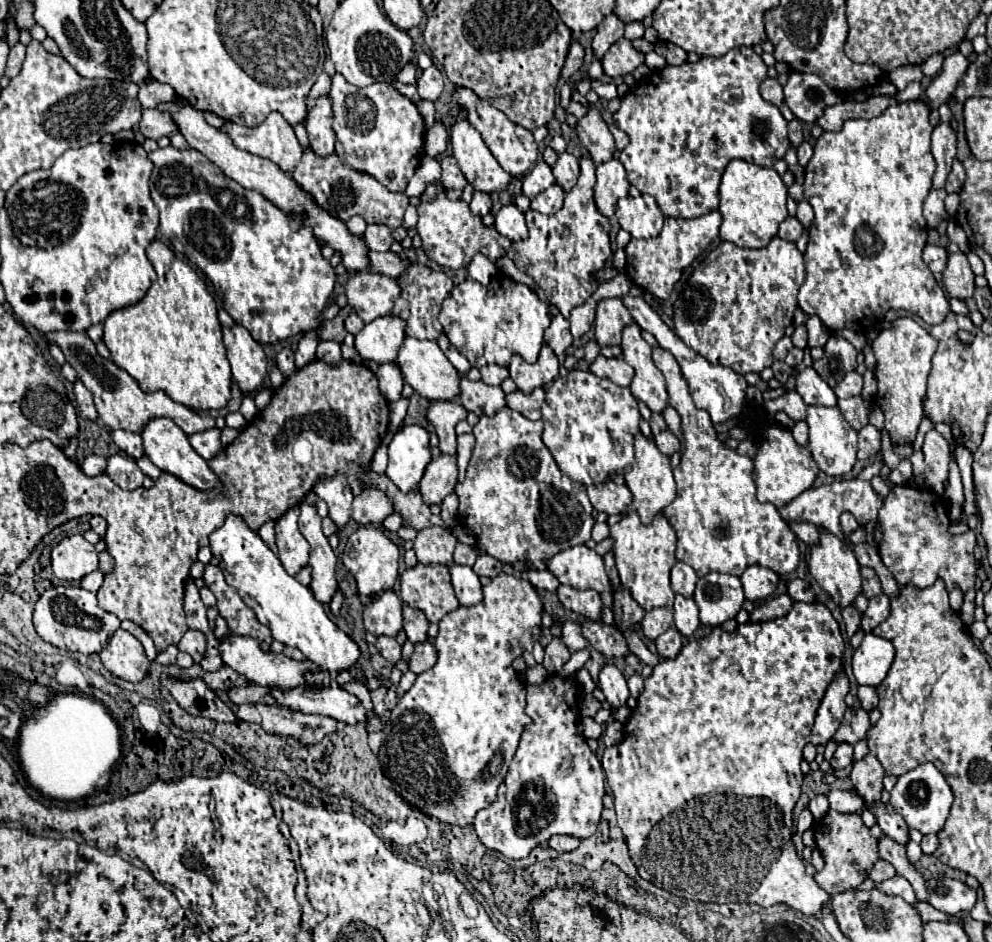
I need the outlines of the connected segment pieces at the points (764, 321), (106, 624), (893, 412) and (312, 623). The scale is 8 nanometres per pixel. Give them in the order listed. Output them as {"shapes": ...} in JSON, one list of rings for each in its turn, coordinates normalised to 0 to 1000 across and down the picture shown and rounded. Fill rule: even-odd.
{"shapes":[[[[779,253],[771,263],[755,265],[737,257],[727,257],[719,263],[705,282],[699,285],[689,310],[678,323],[680,355],[707,376],[717,386],[739,391],[743,397],[767,395],[779,386],[779,369],[789,359],[791,348],[799,344],[799,331],[803,327],[803,310],[811,297],[811,278],[799,257]]],[[[53,622],[49,624],[35,641],[33,648],[33,665],[37,673],[61,688],[61,690],[72,690],[72,692],[82,692],[86,696],[102,692],[114,671],[120,667],[120,656],[98,641],[98,633],[94,628],[88,628],[80,622]]],[[[906,338],[898,348],[888,350],[878,367],[884,380],[884,389],[880,395],[886,408],[882,429],[886,429],[892,439],[892,454],[896,456],[902,471],[920,471],[926,448],[930,444],[934,399],[939,393],[941,372],[945,372],[945,361],[920,338]]],[[[229,546],[227,556],[223,561],[219,561],[213,569],[211,569],[211,582],[215,586],[217,592],[221,592],[221,601],[225,603],[227,616],[233,624],[237,624],[241,628],[241,633],[245,635],[245,639],[257,648],[259,656],[263,662],[267,662],[273,673],[275,679],[287,684],[287,686],[297,686],[301,688],[309,701],[314,701],[316,705],[320,705],[326,713],[344,713],[344,711],[352,711],[354,707],[358,707],[364,699],[364,690],[360,686],[358,679],[354,679],[346,669],[340,667],[338,660],[334,660],[334,656],[328,652],[328,645],[316,635],[314,626],[305,620],[301,620],[295,611],[287,609],[281,592],[271,584],[271,580],[263,573],[263,569],[259,565],[255,565],[247,552],[243,548],[237,546]]]]}

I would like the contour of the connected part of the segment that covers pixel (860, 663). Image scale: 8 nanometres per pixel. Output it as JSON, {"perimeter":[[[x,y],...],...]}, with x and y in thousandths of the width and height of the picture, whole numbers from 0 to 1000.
{"perimeter":[[[874,671],[860,694],[860,715],[864,726],[886,728],[900,705],[902,688],[896,679]]]}

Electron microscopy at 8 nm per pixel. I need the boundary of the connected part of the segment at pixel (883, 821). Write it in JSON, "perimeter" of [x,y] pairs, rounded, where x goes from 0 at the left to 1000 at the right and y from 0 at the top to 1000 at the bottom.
{"perimeter":[[[884,851],[884,856],[880,858],[880,864],[884,868],[884,875],[888,877],[890,885],[906,896],[914,896],[916,894],[916,877],[912,875],[912,870],[908,868],[908,864],[904,864],[900,860],[900,856]]]}

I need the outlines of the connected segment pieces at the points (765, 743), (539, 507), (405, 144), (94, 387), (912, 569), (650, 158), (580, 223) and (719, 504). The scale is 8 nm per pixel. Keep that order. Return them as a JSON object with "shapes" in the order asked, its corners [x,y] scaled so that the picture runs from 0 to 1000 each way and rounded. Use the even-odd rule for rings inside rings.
{"shapes":[[[[799,639],[799,645],[795,652],[777,660],[763,660],[763,662],[753,660],[745,665],[741,671],[719,667],[717,673],[705,679],[693,682],[682,699],[666,701],[658,709],[658,715],[650,722],[650,732],[642,743],[642,752],[638,754],[636,764],[630,769],[628,788],[622,792],[610,794],[610,800],[606,805],[608,815],[612,820],[612,830],[618,841],[624,879],[630,885],[634,907],[646,932],[693,955],[723,958],[723,960],[753,958],[753,960],[765,960],[771,964],[779,960],[793,960],[809,968],[811,972],[826,972],[830,968],[838,951],[824,941],[820,930],[811,926],[811,917],[803,909],[803,902],[799,898],[797,883],[799,883],[799,856],[805,849],[807,832],[809,832],[809,822],[805,815],[809,807],[809,792],[816,788],[822,756],[828,747],[828,741],[834,728],[838,726],[842,715],[848,713],[850,690],[852,686],[850,686],[846,662],[832,641]]],[[[507,433],[497,444],[485,442],[483,450],[477,452],[481,471],[471,495],[471,505],[459,518],[463,527],[463,550],[481,571],[481,580],[507,599],[531,592],[533,603],[547,603],[547,597],[549,592],[553,592],[553,588],[561,588],[582,577],[590,577],[596,571],[596,561],[600,552],[596,548],[598,537],[592,529],[590,516],[578,512],[564,499],[555,480],[545,469],[545,459],[545,446],[531,446],[515,433]]],[[[344,79],[336,81],[332,104],[336,108],[336,123],[338,123],[336,125],[336,138],[340,142],[338,161],[340,161],[342,170],[354,180],[360,180],[360,183],[376,187],[392,204],[408,204],[410,193],[412,193],[412,189],[416,187],[416,183],[418,183],[418,178],[422,174],[418,170],[426,163],[428,132],[426,132],[426,123],[422,121],[420,113],[412,104],[402,100],[390,87],[378,87],[374,91],[360,93],[360,91],[348,87],[348,83]]],[[[57,350],[57,352],[45,352],[47,363],[57,365],[68,384],[76,391],[80,403],[86,408],[86,412],[94,418],[100,446],[104,448],[104,454],[108,459],[112,456],[128,456],[128,459],[140,459],[142,448],[148,448],[150,444],[156,442],[168,442],[172,444],[186,461],[197,461],[197,459],[207,459],[217,452],[217,446],[211,442],[201,442],[199,437],[191,435],[184,429],[174,427],[166,416],[144,416],[134,399],[130,399],[124,391],[120,391],[114,382],[106,382],[100,378],[96,372],[94,361],[88,357],[88,352],[72,352],[72,350]]],[[[918,514],[902,516],[900,522],[890,531],[884,554],[886,554],[888,567],[890,567],[890,571],[884,580],[884,586],[886,586],[888,597],[894,601],[894,605],[902,611],[904,620],[922,622],[922,624],[930,626],[930,624],[939,622],[945,616],[945,609],[947,609],[957,628],[961,624],[969,624],[969,628],[975,628],[975,626],[981,624],[981,620],[983,620],[983,592],[981,592],[983,567],[979,563],[975,563],[971,567],[957,566],[956,559],[959,554],[955,540],[943,522],[932,520],[932,518],[922,518]]],[[[743,49],[739,53],[735,53],[733,57],[725,59],[725,62],[707,62],[705,66],[697,68],[697,66],[691,66],[686,70],[670,70],[668,74],[660,76],[654,85],[650,87],[644,87],[642,91],[638,91],[634,96],[634,100],[626,106],[626,115],[618,121],[618,132],[628,138],[632,144],[634,144],[634,155],[626,161],[624,170],[626,174],[630,176],[632,180],[632,187],[634,187],[634,193],[646,204],[646,206],[654,206],[660,210],[662,219],[666,221],[666,225],[674,231],[705,231],[709,227],[715,227],[719,223],[723,223],[725,219],[725,191],[727,191],[727,185],[731,180],[731,176],[741,170],[741,168],[747,168],[747,170],[753,170],[757,174],[763,174],[763,176],[769,176],[769,178],[777,178],[783,170],[787,170],[795,157],[795,146],[793,146],[793,127],[787,123],[785,115],[777,108],[771,108],[765,100],[765,91],[767,87],[773,83],[773,70],[771,66],[767,64],[765,57],[761,57],[755,49]]],[[[590,166],[586,168],[586,187],[584,193],[580,195],[586,197],[586,225],[566,223],[566,227],[549,229],[545,225],[533,223],[529,227],[533,253],[515,259],[511,265],[511,272],[519,278],[519,282],[541,299],[543,308],[553,316],[555,323],[564,327],[564,331],[570,338],[574,338],[574,331],[586,325],[600,310],[604,299],[598,291],[606,287],[614,276],[614,272],[618,270],[614,261],[614,234],[602,223],[600,214],[596,214],[598,195],[600,195],[600,174],[594,166]]],[[[658,369],[658,384],[668,395],[674,416],[674,429],[684,437],[691,463],[691,480],[686,484],[684,495],[680,497],[682,512],[682,529],[668,541],[670,550],[682,565],[682,594],[695,599],[705,611],[715,607],[731,607],[739,611],[747,611],[749,605],[757,599],[765,599],[783,609],[795,609],[805,599],[805,580],[803,569],[795,561],[795,556],[785,548],[783,539],[775,533],[765,533],[761,527],[759,512],[759,488],[755,484],[745,484],[737,476],[731,476],[723,465],[715,439],[703,435],[699,425],[695,423],[695,412],[691,410],[691,401],[686,401],[686,393],[682,384],[678,384],[678,376],[668,369]]]]}

